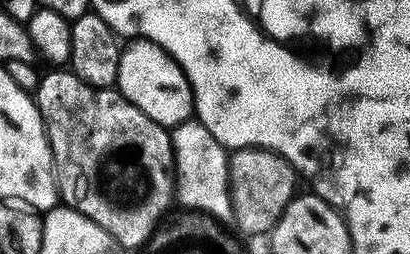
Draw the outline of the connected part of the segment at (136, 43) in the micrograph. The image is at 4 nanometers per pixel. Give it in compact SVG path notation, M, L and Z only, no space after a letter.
M134 38L124 44L115 87L128 103L138 107L147 118L166 129L187 122L195 111L189 78L163 48L149 39Z

